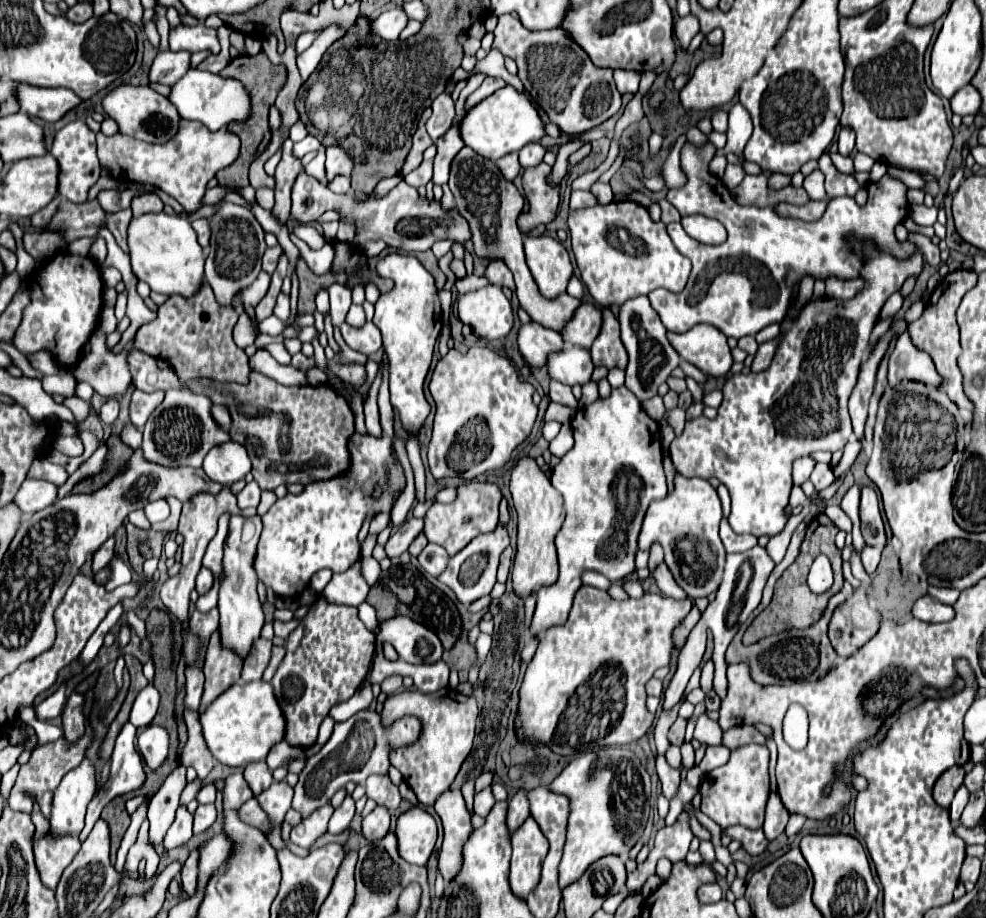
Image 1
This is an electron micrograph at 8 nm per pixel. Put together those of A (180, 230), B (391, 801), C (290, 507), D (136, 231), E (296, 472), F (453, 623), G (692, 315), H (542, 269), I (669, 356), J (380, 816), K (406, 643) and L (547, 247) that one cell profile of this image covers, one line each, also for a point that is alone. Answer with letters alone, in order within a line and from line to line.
A D
B
C
E
F
G
H L
I
J
K

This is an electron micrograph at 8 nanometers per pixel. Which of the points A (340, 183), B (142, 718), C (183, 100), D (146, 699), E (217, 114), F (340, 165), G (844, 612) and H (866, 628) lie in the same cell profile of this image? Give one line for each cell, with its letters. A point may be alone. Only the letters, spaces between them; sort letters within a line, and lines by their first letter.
A
B D
C E
F
G H

